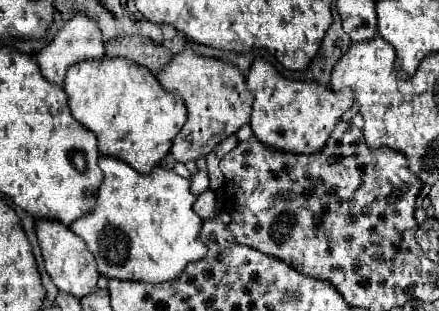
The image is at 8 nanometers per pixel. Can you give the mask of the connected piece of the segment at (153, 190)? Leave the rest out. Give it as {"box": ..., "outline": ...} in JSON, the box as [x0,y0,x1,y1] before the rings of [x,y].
{"box":[70,156,208,284],"outline":[[[100,156],[98,164],[104,172],[104,182],[98,190],[98,204],[90,214],[78,218],[78,222],[74,222],[70,230],[86,242],[88,250],[98,262],[98,270],[102,276],[162,284],[180,278],[182,270],[190,262],[198,262],[206,256],[208,250],[200,240],[202,218],[198,218],[198,214],[192,210],[196,196],[190,192],[190,182],[186,178],[160,166],[156,166],[156,170],[152,170],[148,176],[142,176],[130,166],[126,166],[126,162],[120,162],[118,158],[110,156]]]}

